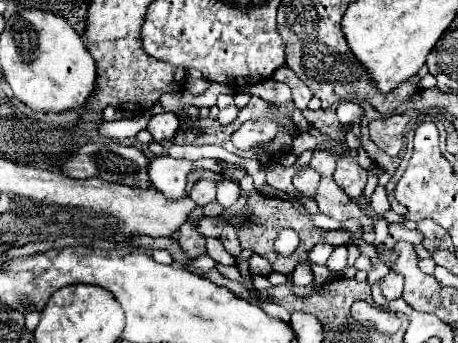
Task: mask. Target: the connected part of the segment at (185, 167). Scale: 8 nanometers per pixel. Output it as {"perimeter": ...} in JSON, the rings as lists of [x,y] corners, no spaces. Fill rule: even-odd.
{"perimeter":[[[157,156],[149,162],[149,178],[151,184],[161,190],[169,200],[185,198],[185,182],[189,172],[202,168],[215,173],[222,173],[227,164],[213,159],[175,160],[171,156]]]}

